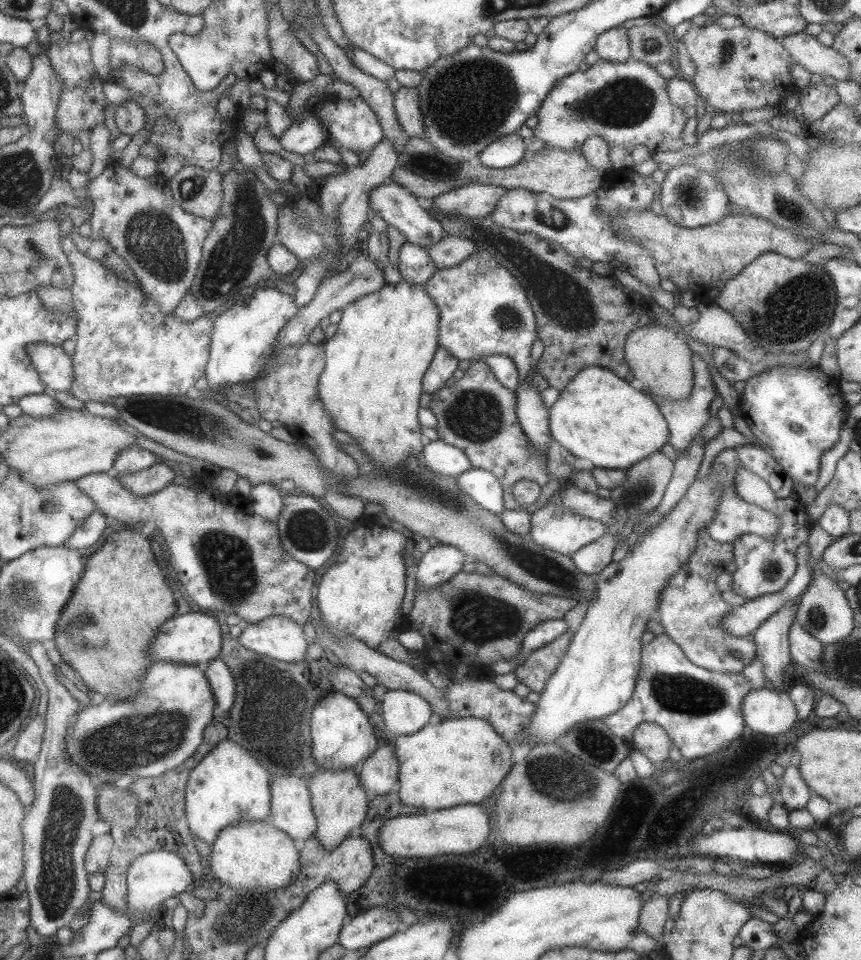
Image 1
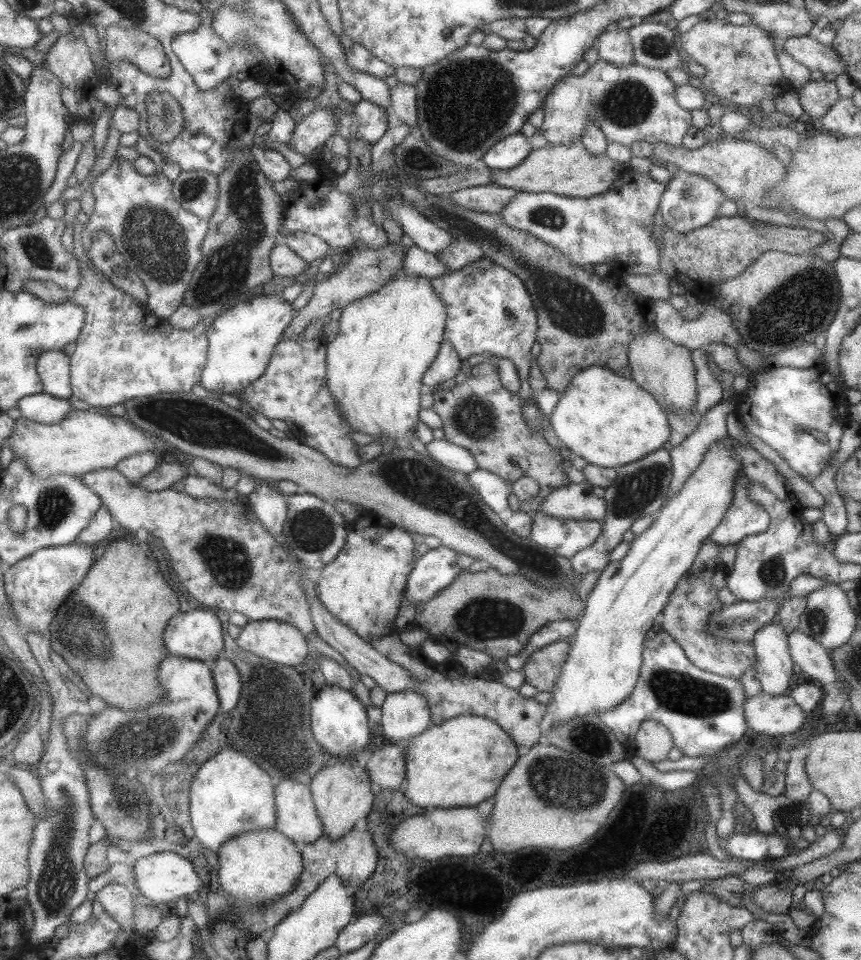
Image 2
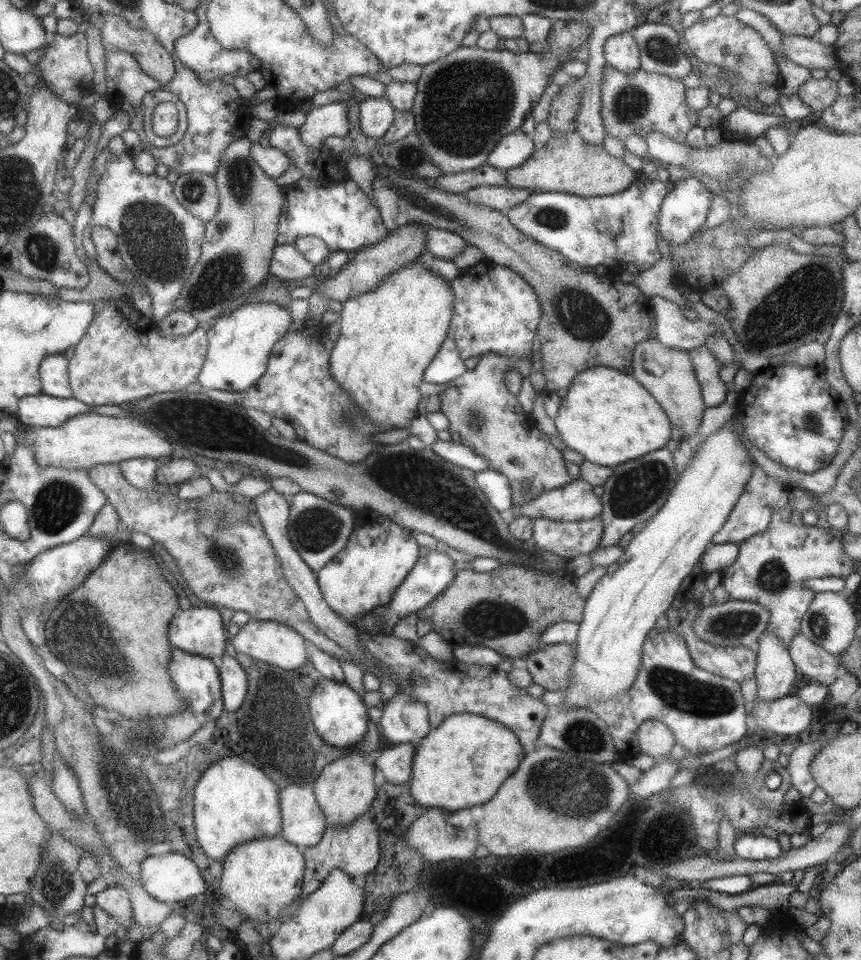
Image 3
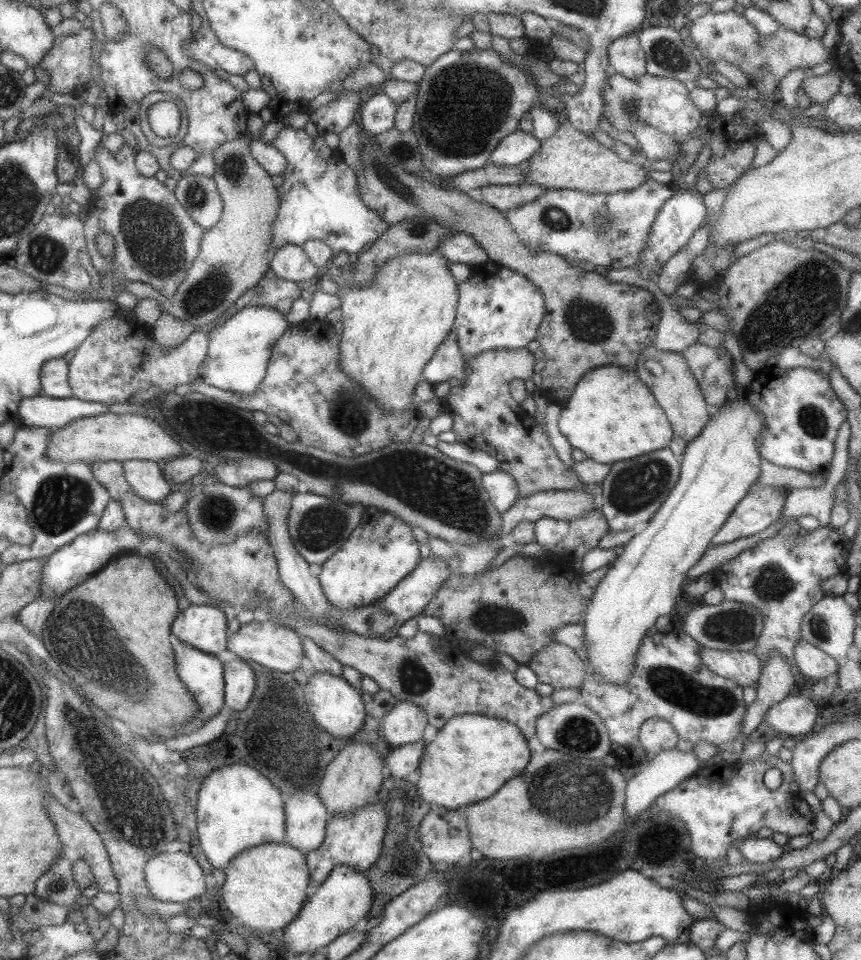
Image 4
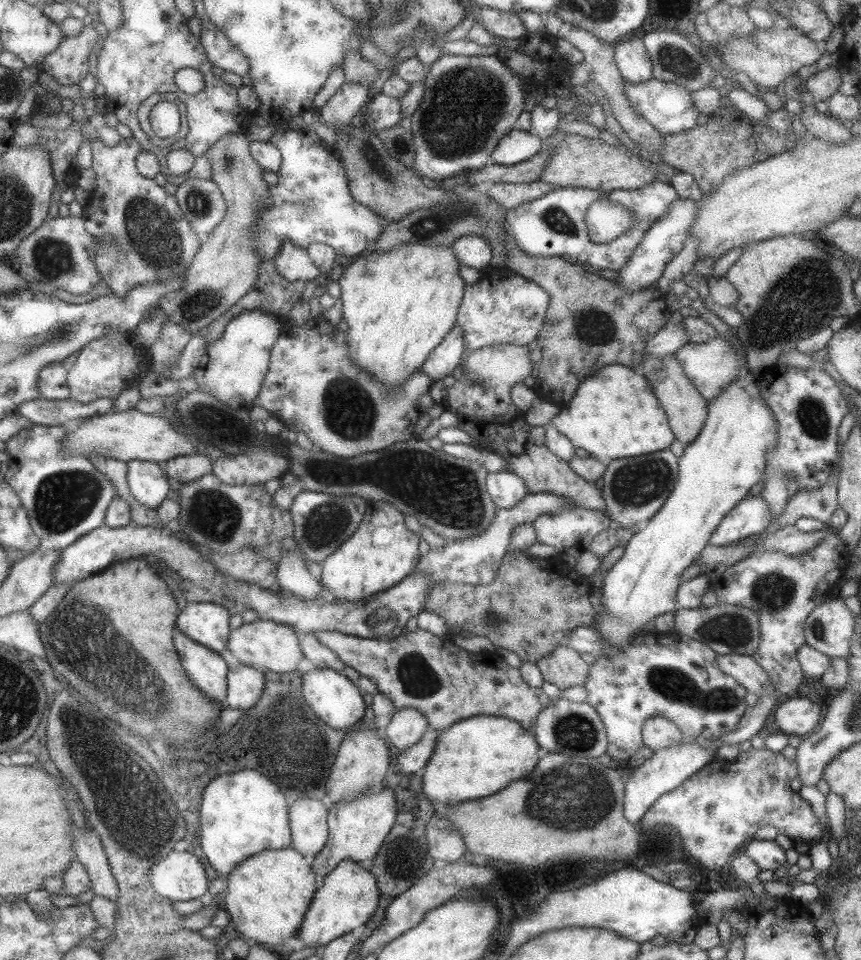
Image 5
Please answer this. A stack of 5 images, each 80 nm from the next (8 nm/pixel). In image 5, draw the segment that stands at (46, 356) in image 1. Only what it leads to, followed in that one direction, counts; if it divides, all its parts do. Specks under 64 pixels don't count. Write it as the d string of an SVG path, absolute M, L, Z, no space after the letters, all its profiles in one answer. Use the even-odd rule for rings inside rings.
M62 361L45 365L38 374L38 391L45 400L65 400L70 398L66 383L67 367Z

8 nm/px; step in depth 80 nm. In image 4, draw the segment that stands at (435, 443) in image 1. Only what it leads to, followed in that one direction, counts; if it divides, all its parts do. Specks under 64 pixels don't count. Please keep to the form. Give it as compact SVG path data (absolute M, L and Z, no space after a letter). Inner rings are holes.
M438 441L434 447L437 448L441 454L451 458L451 460L457 460L457 462L476 466L482 473L493 472L498 469L499 462L497 462L493 456L483 452L482 450L471 448L465 443L447 443Z

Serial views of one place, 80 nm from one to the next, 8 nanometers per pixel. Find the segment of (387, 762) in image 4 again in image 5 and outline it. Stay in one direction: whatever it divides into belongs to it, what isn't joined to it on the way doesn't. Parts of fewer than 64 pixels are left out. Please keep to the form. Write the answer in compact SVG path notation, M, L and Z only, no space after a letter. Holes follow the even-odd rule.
M423 733L416 744L397 754L394 768L398 768L403 774L421 773L429 755L433 752L433 746L437 744L437 738L439 736L435 736L433 733Z

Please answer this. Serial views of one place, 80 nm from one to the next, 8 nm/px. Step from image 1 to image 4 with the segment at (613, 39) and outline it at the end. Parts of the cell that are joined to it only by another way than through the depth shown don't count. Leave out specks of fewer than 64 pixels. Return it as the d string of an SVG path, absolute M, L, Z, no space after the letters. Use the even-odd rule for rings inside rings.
M637 33L612 40L607 47L607 60L610 71L625 78L636 79L645 74L644 52L638 43Z

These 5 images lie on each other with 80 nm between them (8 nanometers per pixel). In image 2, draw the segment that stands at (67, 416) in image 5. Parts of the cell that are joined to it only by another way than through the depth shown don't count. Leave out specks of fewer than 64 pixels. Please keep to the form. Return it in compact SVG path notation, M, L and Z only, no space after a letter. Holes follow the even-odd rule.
M45 392L23 396L18 400L17 409L21 417L43 424L56 423L73 410L67 399Z

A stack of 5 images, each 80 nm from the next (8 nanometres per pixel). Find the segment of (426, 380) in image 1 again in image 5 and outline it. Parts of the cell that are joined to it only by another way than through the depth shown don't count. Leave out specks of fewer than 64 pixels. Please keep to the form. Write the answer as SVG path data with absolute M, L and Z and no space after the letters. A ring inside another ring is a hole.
M455 325L427 355L420 370L433 382L447 375L459 375L464 348L461 329Z

